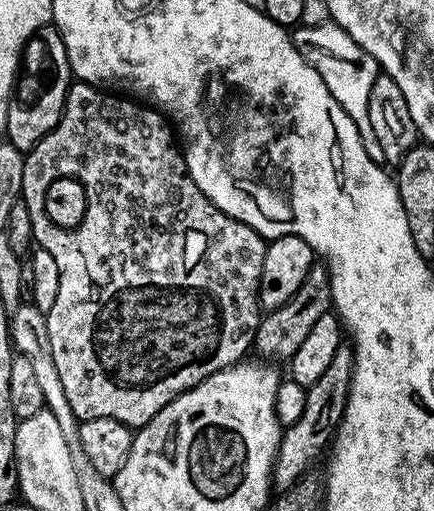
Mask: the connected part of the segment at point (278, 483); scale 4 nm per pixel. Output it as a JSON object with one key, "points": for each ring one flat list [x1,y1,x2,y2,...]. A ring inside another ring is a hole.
{"points":[[348,341,341,342,330,365,326,365,322,377,318,377,318,381,314,381,314,385,310,385,305,390,302,417,294,425,283,428,278,448,279,454,271,467,270,483,277,492,285,493,291,490,305,474,304,463,314,462,323,451,325,454,326,448,333,442,336,429,344,418,344,407,348,403,348,392,352,386,353,362,353,344]]}

